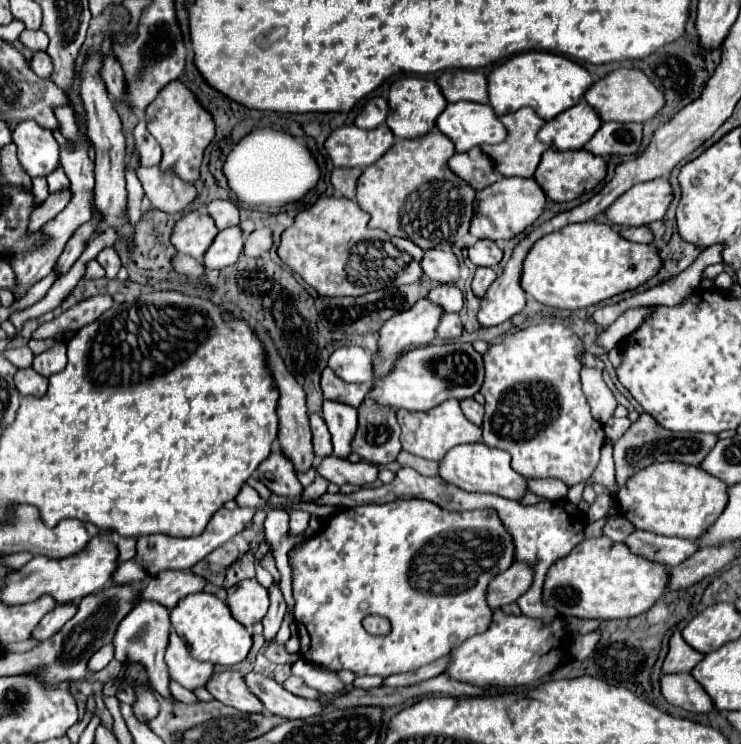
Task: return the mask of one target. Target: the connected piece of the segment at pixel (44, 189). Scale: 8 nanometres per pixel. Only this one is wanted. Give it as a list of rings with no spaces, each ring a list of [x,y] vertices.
[[[45,177],[32,179],[32,193],[34,194],[35,203],[43,203],[49,196],[48,183]]]

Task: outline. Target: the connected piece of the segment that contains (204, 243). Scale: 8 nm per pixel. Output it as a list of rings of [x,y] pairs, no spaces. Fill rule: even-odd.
[[[189,211],[175,223],[171,233],[171,243],[177,249],[177,253],[201,261],[203,253],[207,251],[217,233],[219,231],[211,221],[209,213]]]

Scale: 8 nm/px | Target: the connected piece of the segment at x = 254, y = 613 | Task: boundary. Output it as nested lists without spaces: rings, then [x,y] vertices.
[[[245,579],[233,585],[227,591],[227,605],[231,615],[245,627],[261,621],[269,607],[267,589],[261,587],[255,579]]]

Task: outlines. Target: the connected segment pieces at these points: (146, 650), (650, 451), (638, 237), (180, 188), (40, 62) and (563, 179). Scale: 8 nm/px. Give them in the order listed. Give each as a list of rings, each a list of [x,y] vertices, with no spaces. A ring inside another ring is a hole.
[[[139,601],[133,611],[119,623],[119,629],[113,637],[113,645],[115,645],[115,659],[121,663],[129,663],[129,661],[137,661],[145,667],[147,677],[151,687],[165,697],[167,701],[177,701],[169,689],[169,669],[167,663],[163,659],[163,653],[167,649],[167,641],[169,641],[169,633],[171,633],[171,621],[169,621],[169,609],[153,603],[153,601]]]
[[[641,413],[641,417],[613,445],[617,483],[623,485],[637,471],[645,469],[647,465],[661,463],[661,461],[679,461],[679,463],[699,465],[703,461],[703,457],[707,457],[707,453],[715,447],[715,443],[717,443],[717,435],[711,435],[711,433],[671,433],[669,429],[663,429],[649,413]]]
[[[625,227],[619,233],[621,233],[621,237],[625,237],[627,241],[633,241],[633,243],[651,243],[653,241],[649,227]]]
[[[159,165],[139,166],[136,173],[145,189],[145,197],[153,207],[165,213],[177,213],[185,209],[197,195],[193,185],[187,185],[187,181],[179,181],[175,173],[163,173]]]
[[[39,51],[39,53],[35,53],[35,57],[31,59],[31,69],[35,71],[35,75],[39,75],[39,77],[51,77],[51,73],[53,73],[53,65],[51,65],[51,57],[47,57],[47,53],[45,51]]]
[[[549,149],[543,153],[541,157],[541,163],[535,171],[535,181],[541,185],[543,193],[551,199],[551,201],[557,201],[557,203],[563,203],[563,201],[571,201],[571,199],[577,199],[579,195],[595,189],[595,185],[605,177],[607,173],[607,161],[603,157],[597,157],[585,149],[579,149],[579,151],[555,151],[555,149]]]

